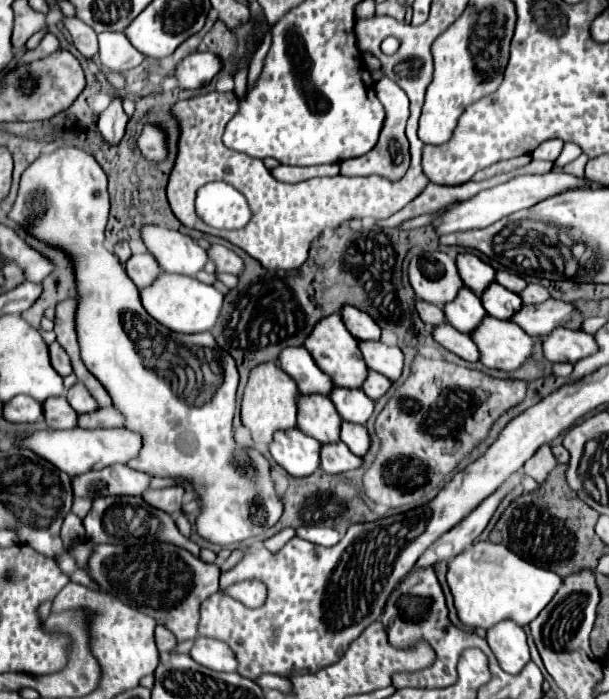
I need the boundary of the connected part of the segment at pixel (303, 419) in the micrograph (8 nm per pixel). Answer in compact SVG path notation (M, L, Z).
M299 394L297 396L297 428L313 436L321 444L337 442L341 416L325 394Z

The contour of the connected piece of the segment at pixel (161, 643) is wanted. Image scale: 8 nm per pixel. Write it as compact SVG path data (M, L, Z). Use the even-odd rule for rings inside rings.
M157 626L155 628L155 642L157 642L157 648L163 652L163 650L169 650L171 646L175 646L175 636L165 628L165 626ZM173 640L173 644L169 644Z

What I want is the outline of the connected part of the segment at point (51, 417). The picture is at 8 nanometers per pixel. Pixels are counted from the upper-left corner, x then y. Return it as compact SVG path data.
M65 396L49 398L41 406L43 406L43 416L45 416L45 422L49 428L67 430L67 428L77 426L77 412L73 412L73 408L65 400Z

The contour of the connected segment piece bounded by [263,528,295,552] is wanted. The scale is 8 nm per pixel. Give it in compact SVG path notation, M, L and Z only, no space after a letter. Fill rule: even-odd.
M285 528L285 530L277 532L275 536L263 540L263 546L265 546L267 550L271 550L271 552L279 552L293 536L295 536L295 530L293 530L293 528Z

